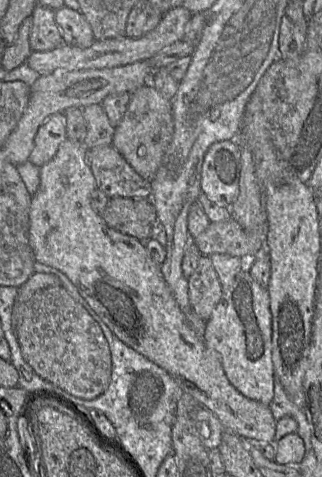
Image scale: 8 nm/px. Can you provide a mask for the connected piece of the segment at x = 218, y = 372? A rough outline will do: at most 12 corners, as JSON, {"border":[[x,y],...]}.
{"border":[[67,138],[31,198],[35,260],[224,431],[271,442],[270,407],[231,385],[146,241],[92,208]]}

